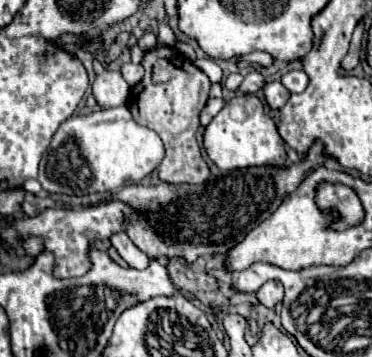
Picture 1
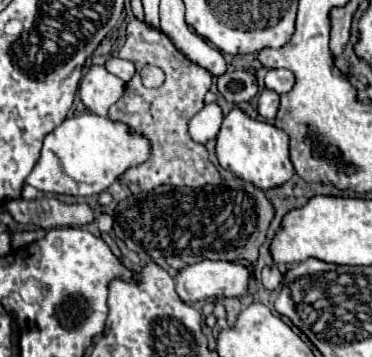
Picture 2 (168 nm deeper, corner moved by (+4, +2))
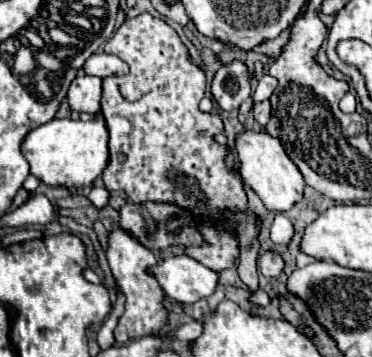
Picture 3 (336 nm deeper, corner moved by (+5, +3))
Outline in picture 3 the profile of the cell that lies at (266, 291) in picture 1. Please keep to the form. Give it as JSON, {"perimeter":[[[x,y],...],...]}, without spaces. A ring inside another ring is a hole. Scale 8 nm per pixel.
{"perimeter":[[[265,251],[259,259],[257,259],[257,265],[261,269],[261,273],[267,277],[267,279],[275,279],[279,277],[279,273],[283,271],[283,259],[279,253],[273,253],[273,251]]]}

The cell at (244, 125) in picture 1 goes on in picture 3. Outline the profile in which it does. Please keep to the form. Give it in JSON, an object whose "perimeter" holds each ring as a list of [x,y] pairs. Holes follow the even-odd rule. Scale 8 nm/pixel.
{"perimeter":[[[245,131],[237,139],[237,159],[239,159],[239,171],[241,171],[245,185],[249,185],[259,195],[259,199],[263,201],[263,205],[269,211],[285,213],[303,199],[305,179],[299,173],[297,165],[287,157],[279,139],[263,133],[263,131],[259,131],[259,133]]]}

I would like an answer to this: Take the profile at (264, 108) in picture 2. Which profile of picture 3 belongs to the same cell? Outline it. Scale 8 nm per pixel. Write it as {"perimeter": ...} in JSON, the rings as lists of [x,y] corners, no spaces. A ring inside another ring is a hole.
{"perimeter":[[[263,101],[263,103],[259,103],[259,105],[255,105],[253,107],[253,117],[255,117],[255,121],[259,123],[259,125],[267,125],[267,121],[269,121],[269,117],[271,117],[271,105],[269,105],[269,101]]]}

